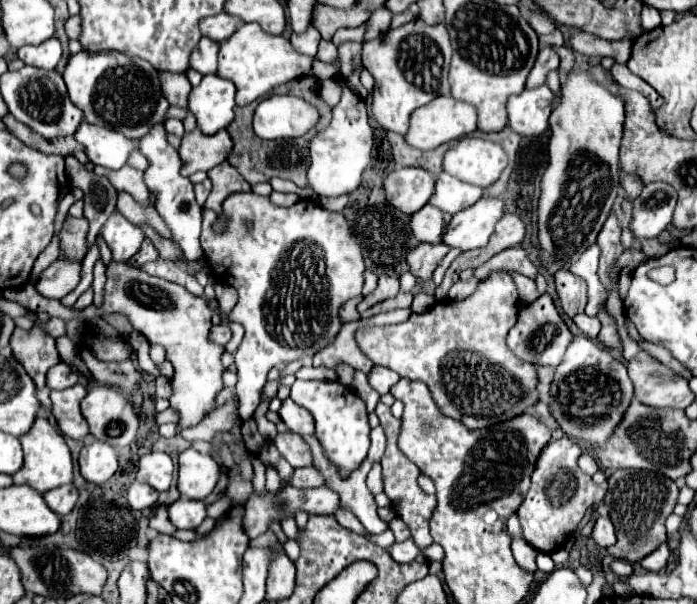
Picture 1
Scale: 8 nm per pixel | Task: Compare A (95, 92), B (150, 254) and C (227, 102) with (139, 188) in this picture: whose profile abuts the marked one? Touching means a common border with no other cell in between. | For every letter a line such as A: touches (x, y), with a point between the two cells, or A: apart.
A: apart
B: apart
C: apart

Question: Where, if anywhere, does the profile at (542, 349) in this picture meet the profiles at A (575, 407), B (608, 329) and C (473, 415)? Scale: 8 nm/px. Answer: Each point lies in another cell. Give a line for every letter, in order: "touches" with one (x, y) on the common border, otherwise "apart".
A: touches (565, 352)
B: apart
C: touches (510, 349)

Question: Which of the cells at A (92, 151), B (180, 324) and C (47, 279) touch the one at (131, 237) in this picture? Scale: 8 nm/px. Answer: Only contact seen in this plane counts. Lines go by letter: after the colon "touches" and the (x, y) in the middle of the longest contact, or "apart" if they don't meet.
A: apart
B: touches (120, 261)
C: apart

